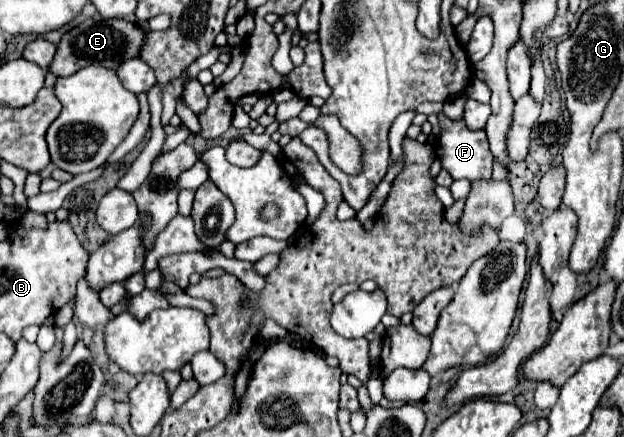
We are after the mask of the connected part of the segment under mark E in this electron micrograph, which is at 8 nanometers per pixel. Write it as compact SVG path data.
M91 18L91 20L85 20L79 26L75 26L63 34L63 38L57 46L55 60L51 62L49 70L57 76L71 76L77 70L91 66L91 64L99 64L103 68L117 70L119 64L123 64L125 60L139 56L139 48L143 48L145 38L147 38L147 32L141 26L127 22L123 18L111 18L111 20Z

